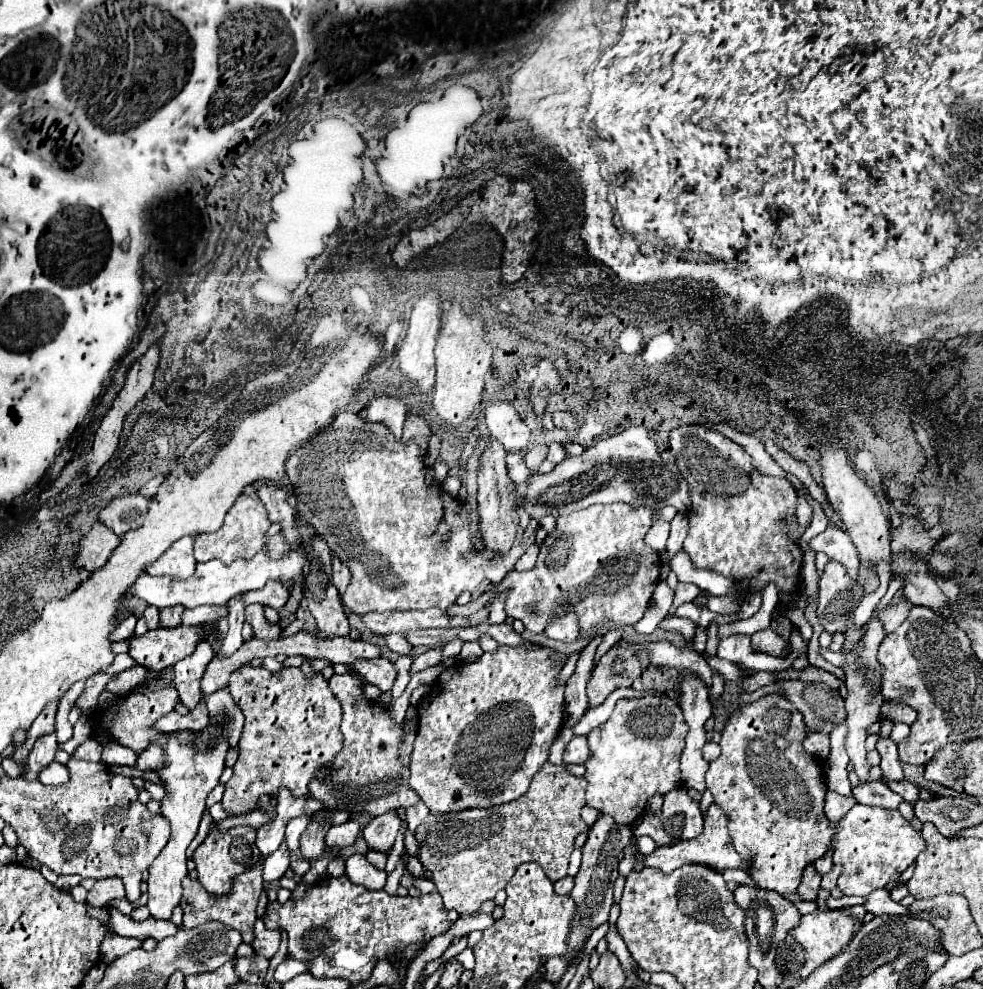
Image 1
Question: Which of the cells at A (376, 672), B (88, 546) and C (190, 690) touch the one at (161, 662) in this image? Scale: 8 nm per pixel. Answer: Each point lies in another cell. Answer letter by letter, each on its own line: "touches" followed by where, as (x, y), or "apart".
A: apart
B: apart
C: touches (189, 654)

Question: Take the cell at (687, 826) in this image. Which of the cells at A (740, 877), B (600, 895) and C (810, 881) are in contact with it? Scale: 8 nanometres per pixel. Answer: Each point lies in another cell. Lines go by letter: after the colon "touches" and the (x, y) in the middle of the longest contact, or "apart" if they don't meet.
A: apart
B: touches (631, 832)
C: apart

